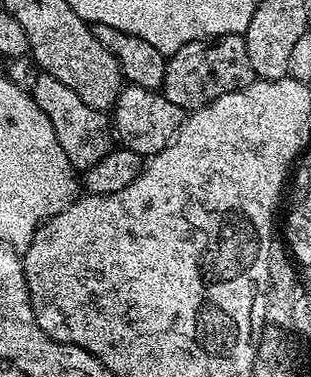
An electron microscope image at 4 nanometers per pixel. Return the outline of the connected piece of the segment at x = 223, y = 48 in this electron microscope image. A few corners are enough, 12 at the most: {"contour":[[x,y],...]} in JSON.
{"contour":[[239,34],[172,51],[161,90],[192,112],[255,81]]}

